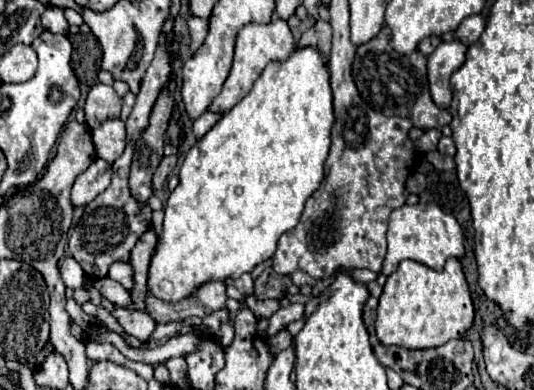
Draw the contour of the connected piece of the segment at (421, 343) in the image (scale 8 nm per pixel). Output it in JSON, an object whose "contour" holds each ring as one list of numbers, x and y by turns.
{"contour":[[447,259,443,271,429,269,417,261,401,261,397,271,391,273,383,285,383,293,379,297,375,331,381,345,397,345,403,349,431,349,437,345,445,345,451,339,461,339,473,325,473,301,469,293,469,285,465,281,461,263,457,259]]}

